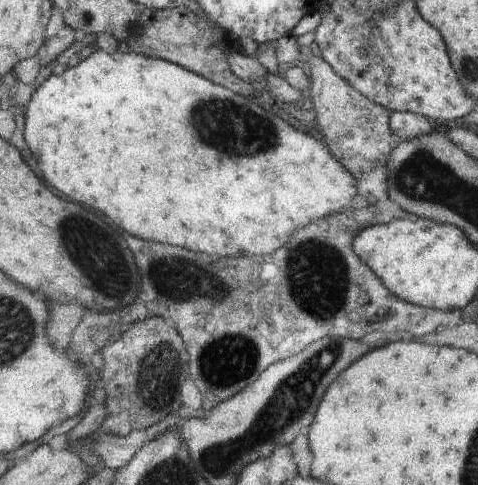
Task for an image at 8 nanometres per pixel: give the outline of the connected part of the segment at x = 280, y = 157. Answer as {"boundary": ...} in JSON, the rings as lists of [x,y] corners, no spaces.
{"boundary":[[[98,49],[83,59],[78,67],[69,66],[61,74],[54,74],[45,79],[28,105],[25,138],[34,157],[38,159],[38,165],[42,173],[46,175],[46,179],[58,191],[62,191],[64,195],[70,195],[70,199],[104,213],[118,227],[122,227],[134,237],[172,243],[172,245],[188,247],[192,251],[202,251],[214,257],[234,255],[238,251],[252,253],[252,255],[272,253],[284,247],[284,243],[290,239],[290,235],[296,231],[298,225],[310,225],[316,219],[327,218],[344,211],[348,213],[356,206],[354,197],[360,195],[357,180],[352,173],[334,157],[329,147],[324,146],[319,140],[316,141],[316,138],[296,131],[287,121],[265,111],[252,99],[238,95],[222,85],[210,83],[206,77],[186,67],[132,51],[110,55],[109,52]]]}

